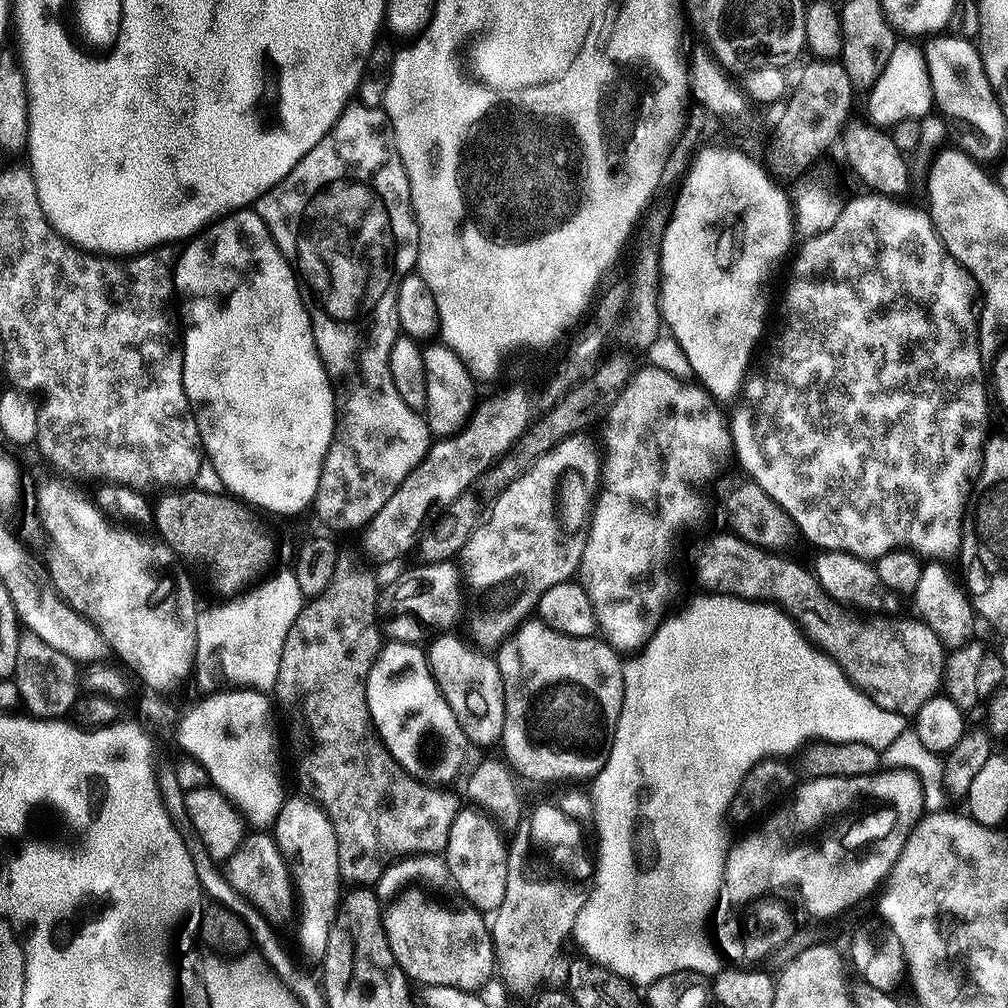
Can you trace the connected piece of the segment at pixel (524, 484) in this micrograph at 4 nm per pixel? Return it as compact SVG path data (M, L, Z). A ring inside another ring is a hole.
M587 435L568 436L558 446L542 454L514 482L510 482L499 496L491 501L486 515L470 534L466 546L458 557L458 568L463 583L472 592L484 596L493 592L493 604L484 604L468 616L468 632L471 643L481 650L495 650L533 615L538 601L550 586L566 582L577 575L584 549L584 537L590 519L590 509L598 491L601 459L598 450L587 440ZM524 583L521 592L515 592L508 584Z

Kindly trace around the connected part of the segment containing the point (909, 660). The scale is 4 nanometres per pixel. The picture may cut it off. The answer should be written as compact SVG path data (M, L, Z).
M737 535L716 536L704 544L704 549L696 560L696 576L704 587L701 589L709 593L737 596L743 600L759 600L780 607L813 647L825 652L861 692L865 692L875 704L888 712L914 714L928 699L941 691L946 650L923 620L887 620L884 616L872 616L869 620L863 620L852 613L855 611L851 607L824 593L820 581L809 569L807 572L802 565L795 564L786 557L788 556L744 541Z

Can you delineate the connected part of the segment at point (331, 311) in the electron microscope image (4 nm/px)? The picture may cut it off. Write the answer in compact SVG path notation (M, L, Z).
M359 102L349 103L343 114L334 122L334 126L266 194L262 194L256 199L254 210L266 222L278 250L287 260L292 261L292 269L296 271L296 279L300 282L300 291L304 293L304 305L308 307L308 313L312 319L312 333L316 349L320 351L320 361L324 363L324 368L328 371L328 378L334 385L336 394L336 429L330 442L330 450L324 459L322 474L318 482L316 499L314 501L314 513L328 528L337 528L340 532L348 532L351 528L356 530L363 529L364 525L370 523L374 514L386 506L390 494L402 486L402 482L422 462L422 458L428 452L430 447L430 433L428 430L428 421L417 409L406 406L402 402L402 394L394 390L394 378L390 378L390 346L394 346L396 337L400 332L400 323L396 313L396 303L398 302L398 286L402 278L406 278L415 269L416 259L418 258L418 226L416 225L416 215L412 213L412 199L410 198L410 182L406 170L402 166L399 154L396 153L395 143L389 136L390 125L384 115L383 107L371 108Z

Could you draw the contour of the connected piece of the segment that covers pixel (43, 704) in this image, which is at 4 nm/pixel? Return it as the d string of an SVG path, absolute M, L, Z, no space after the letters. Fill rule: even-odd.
M21 631L14 679L20 691L20 704L35 719L58 720L67 717L78 695L78 664L60 650L53 650L36 634Z

